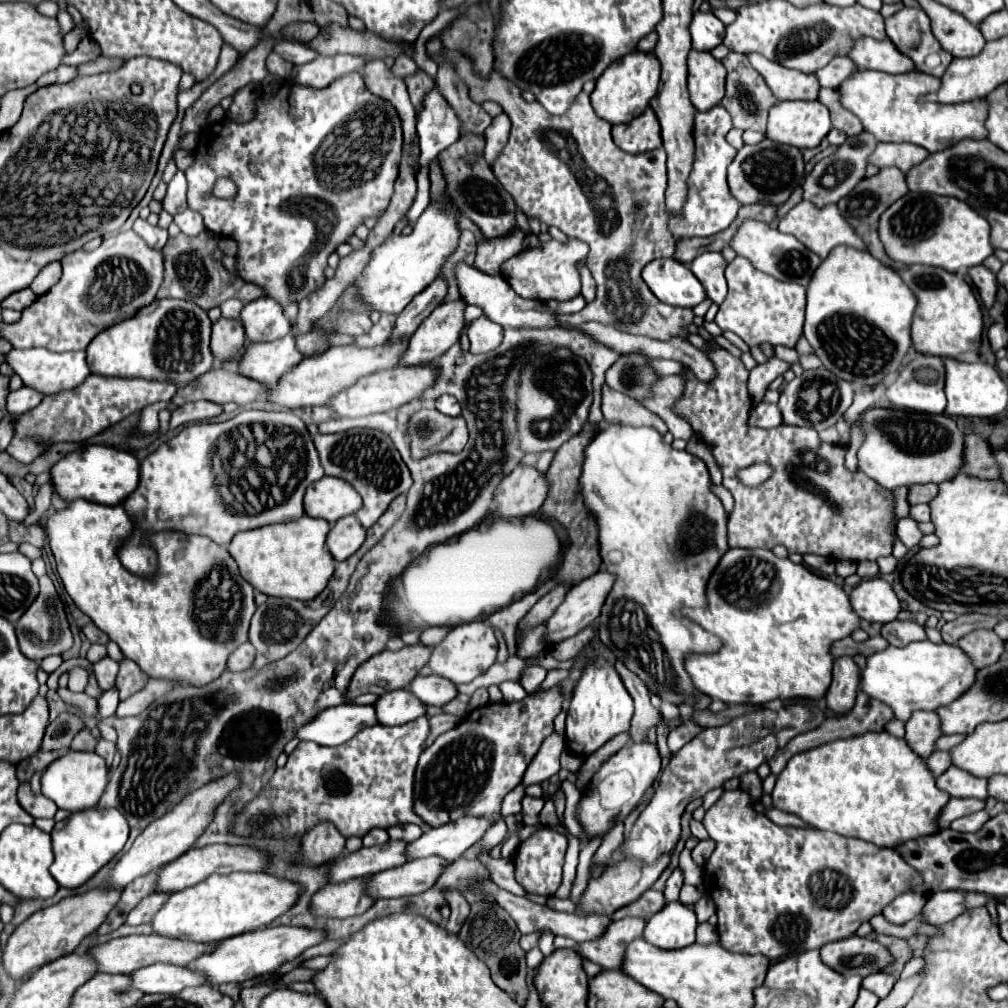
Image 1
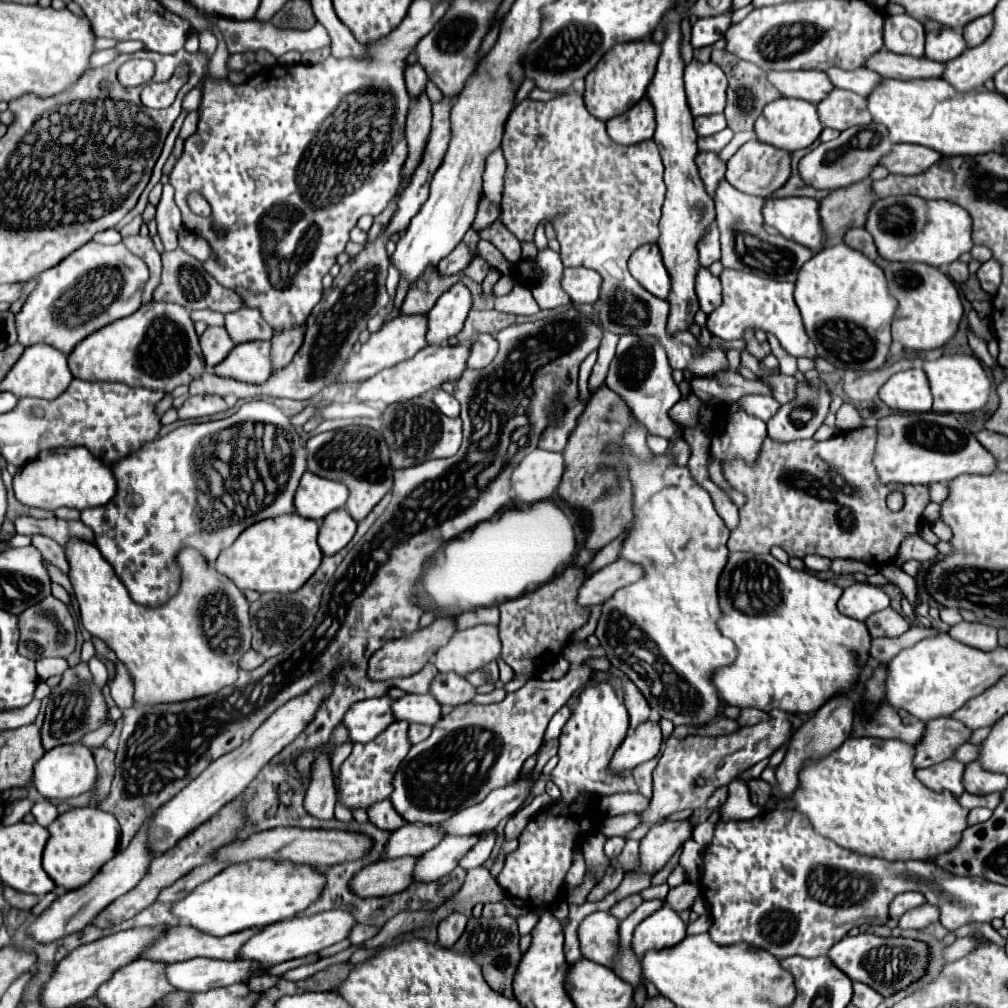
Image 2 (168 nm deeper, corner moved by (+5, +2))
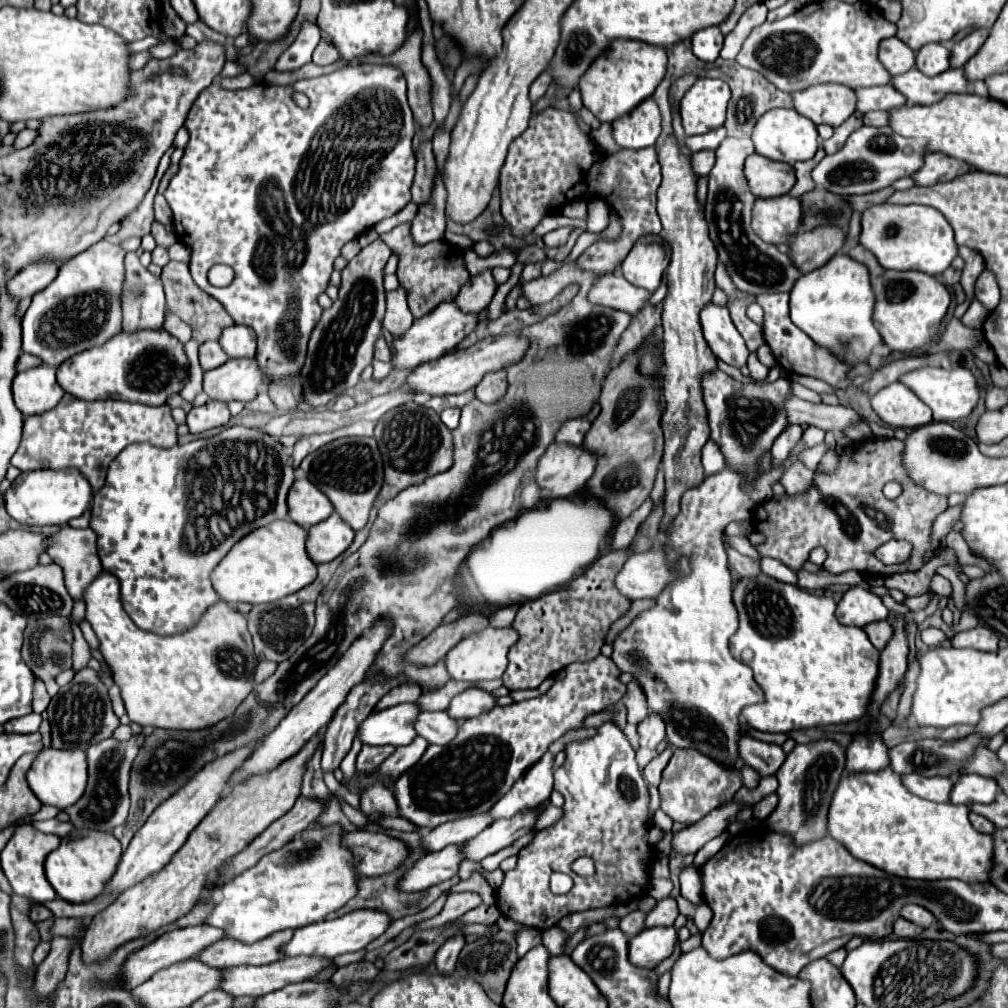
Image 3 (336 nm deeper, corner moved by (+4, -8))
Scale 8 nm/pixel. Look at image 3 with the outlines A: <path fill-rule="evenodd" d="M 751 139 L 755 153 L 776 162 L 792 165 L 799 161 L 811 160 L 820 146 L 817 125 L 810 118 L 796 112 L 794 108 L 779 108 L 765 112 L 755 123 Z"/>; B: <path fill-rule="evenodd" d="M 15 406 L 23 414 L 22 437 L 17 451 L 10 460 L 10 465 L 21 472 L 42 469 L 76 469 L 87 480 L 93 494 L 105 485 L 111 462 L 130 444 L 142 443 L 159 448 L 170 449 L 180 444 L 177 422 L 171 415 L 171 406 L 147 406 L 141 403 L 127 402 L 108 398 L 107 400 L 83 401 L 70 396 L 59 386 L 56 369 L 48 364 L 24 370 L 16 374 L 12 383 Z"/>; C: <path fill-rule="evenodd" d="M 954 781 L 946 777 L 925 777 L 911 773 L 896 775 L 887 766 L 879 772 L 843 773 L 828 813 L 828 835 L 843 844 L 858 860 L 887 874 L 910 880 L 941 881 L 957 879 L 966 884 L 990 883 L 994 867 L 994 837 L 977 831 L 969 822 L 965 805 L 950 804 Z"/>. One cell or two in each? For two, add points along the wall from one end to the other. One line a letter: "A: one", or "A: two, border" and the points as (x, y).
A: one
B: two, border (66, 393), (47, 411), (24, 417)
C: two, border (902, 776), (900, 781), (911, 794), (930, 801), (949, 802)

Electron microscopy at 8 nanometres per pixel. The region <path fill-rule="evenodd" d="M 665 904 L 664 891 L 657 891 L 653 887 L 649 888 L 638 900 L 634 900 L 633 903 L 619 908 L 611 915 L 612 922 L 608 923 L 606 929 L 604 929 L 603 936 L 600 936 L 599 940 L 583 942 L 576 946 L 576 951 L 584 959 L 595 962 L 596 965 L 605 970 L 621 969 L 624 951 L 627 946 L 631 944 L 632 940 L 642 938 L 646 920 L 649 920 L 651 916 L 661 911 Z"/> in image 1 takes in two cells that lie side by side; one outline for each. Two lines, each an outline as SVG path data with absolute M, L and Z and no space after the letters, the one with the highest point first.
M652 887L646 890L638 900L634 900L633 903L616 910L611 918L612 921L617 921L626 917L638 917L646 921L661 911L665 904L664 891L657 891Z
M638 917L612 921L599 940L583 942L576 946L576 951L605 970L619 970L623 965L624 951L632 940L642 938L645 924L646 921Z

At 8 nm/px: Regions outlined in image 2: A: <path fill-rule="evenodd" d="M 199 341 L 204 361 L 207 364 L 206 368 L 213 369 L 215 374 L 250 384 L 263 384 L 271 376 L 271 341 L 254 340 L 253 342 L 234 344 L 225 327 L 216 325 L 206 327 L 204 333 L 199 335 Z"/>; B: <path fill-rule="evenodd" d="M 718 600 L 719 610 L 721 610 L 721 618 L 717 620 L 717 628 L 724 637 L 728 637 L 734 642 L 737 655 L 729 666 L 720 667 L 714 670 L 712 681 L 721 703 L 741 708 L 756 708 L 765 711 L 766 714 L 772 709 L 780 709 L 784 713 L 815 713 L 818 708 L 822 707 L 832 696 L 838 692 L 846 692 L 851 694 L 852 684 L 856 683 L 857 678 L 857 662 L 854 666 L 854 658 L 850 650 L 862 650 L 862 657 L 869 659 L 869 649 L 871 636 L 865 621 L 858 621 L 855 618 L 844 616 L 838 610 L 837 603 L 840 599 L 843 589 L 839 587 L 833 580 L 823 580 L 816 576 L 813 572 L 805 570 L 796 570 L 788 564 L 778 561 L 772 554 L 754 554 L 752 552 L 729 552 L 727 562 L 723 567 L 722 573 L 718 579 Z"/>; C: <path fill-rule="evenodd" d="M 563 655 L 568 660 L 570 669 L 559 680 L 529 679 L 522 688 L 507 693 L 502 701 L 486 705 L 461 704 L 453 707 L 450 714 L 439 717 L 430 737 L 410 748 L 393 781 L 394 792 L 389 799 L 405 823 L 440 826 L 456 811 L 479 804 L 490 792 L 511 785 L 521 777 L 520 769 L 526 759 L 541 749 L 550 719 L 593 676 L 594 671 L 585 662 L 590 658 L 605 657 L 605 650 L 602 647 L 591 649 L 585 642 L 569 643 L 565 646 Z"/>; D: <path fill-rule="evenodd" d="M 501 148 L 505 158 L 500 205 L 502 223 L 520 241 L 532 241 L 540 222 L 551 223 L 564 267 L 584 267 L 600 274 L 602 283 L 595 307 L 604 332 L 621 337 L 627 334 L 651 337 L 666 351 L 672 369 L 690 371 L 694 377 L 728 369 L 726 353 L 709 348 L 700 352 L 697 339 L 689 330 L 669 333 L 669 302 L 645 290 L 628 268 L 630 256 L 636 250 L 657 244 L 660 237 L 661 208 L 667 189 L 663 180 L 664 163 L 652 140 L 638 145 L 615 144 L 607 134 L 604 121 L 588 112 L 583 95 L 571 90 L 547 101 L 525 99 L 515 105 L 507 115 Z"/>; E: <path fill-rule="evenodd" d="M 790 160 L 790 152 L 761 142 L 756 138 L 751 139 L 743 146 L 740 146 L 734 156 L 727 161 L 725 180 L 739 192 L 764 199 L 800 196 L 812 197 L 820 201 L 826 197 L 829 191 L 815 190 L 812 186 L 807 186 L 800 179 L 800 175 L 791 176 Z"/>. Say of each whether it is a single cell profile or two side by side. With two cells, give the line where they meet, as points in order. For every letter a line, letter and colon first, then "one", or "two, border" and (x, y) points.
A: two, border (237, 345), (225, 357), (212, 368)
B: one
C: one
D: one
E: two, border (791, 176), (780, 188), (769, 198)

